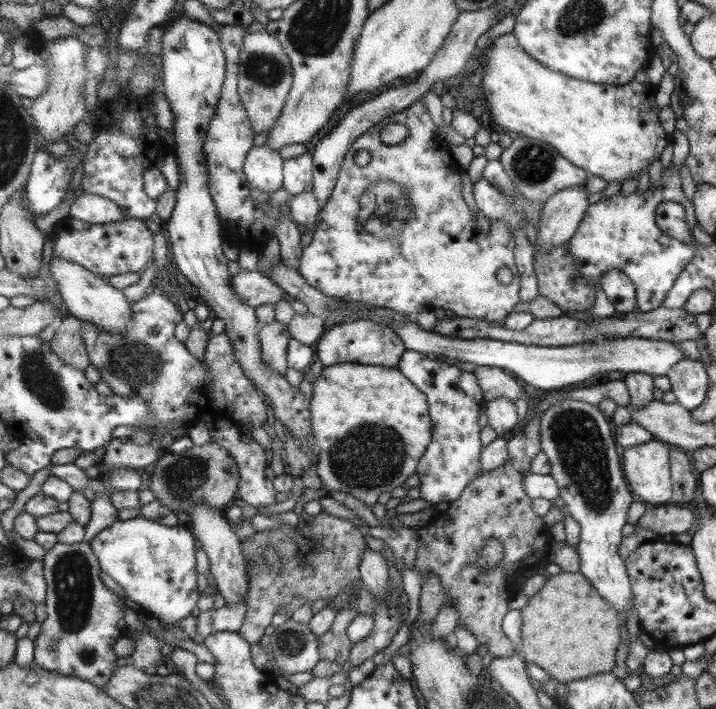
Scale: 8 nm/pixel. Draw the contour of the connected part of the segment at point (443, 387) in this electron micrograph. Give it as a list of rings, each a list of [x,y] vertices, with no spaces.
[[[405,350],[398,365],[395,367],[410,379],[410,383],[422,392],[427,398],[428,416],[433,424],[433,434],[431,440],[416,464],[415,473],[419,478],[419,499],[427,501],[431,506],[438,502],[451,503],[461,497],[463,490],[470,485],[475,478],[481,474],[481,444],[479,444],[479,426],[477,426],[477,414],[479,414],[479,404],[484,402],[481,398],[482,389],[478,379],[472,372],[457,370],[454,365],[443,364],[439,360],[429,360],[425,354],[414,350]]]

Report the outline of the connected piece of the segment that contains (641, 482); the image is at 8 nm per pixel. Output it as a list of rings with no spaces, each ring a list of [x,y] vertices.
[[[651,440],[625,449],[622,469],[639,501],[658,505],[671,503],[670,450],[665,444]]]

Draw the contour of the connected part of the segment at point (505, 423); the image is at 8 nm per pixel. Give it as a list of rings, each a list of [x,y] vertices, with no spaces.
[[[495,396],[486,404],[487,425],[497,437],[505,438],[517,424],[516,406],[503,396]]]

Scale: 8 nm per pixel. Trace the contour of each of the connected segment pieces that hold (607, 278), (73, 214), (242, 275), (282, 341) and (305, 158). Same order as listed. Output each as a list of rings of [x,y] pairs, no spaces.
[[[606,270],[602,274],[599,285],[615,311],[631,312],[634,310],[635,291],[633,283],[620,270]]]
[[[83,192],[69,205],[68,217],[95,225],[119,222],[125,218],[108,198]]]
[[[240,271],[231,279],[231,287],[252,308],[262,304],[274,305],[279,300],[290,302],[293,299],[259,271]]]
[[[278,321],[264,324],[258,334],[259,344],[262,347],[262,361],[272,371],[283,375],[286,363],[286,348],[290,341],[288,327]]]
[[[303,153],[282,162],[282,187],[295,196],[312,187],[312,156]]]

